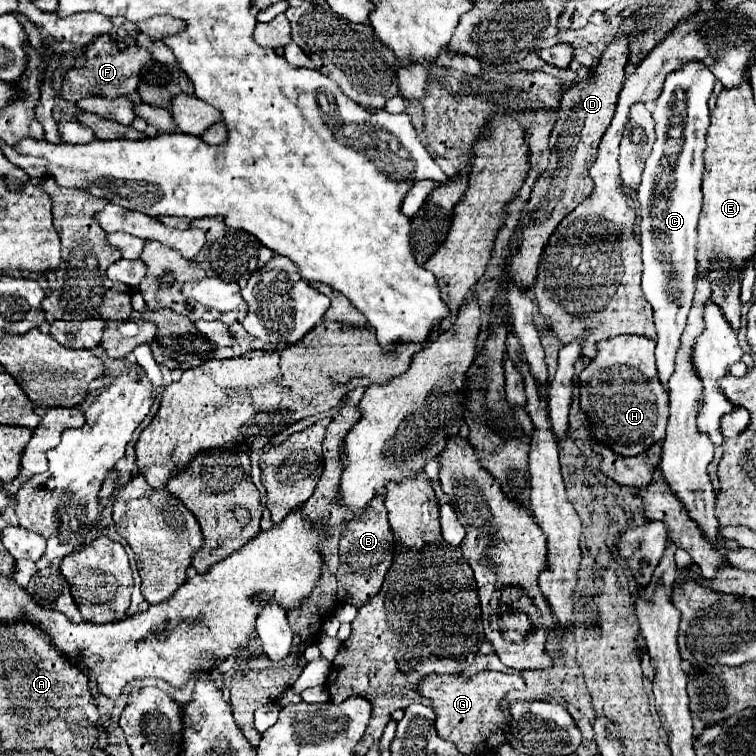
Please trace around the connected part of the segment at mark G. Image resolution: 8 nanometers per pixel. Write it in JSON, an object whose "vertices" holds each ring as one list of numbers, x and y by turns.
{"vertices":[[481,672,469,680,461,676,427,676,419,692,433,700,433,710,437,714,437,734,443,740,451,740,461,754,491,754,499,742,505,740,505,714,501,710,501,700,513,688,525,688,525,682,517,674,503,672]]}

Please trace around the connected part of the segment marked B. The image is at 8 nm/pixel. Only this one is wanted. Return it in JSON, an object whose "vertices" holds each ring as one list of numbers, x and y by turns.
{"vertices":[[375,496,363,514,363,520,351,520,351,524,345,526,339,542,339,570,337,570,337,596,343,604,353,604,361,608,367,604,381,588,385,574,393,560,393,536,387,520,387,510,383,504,383,496]]}

